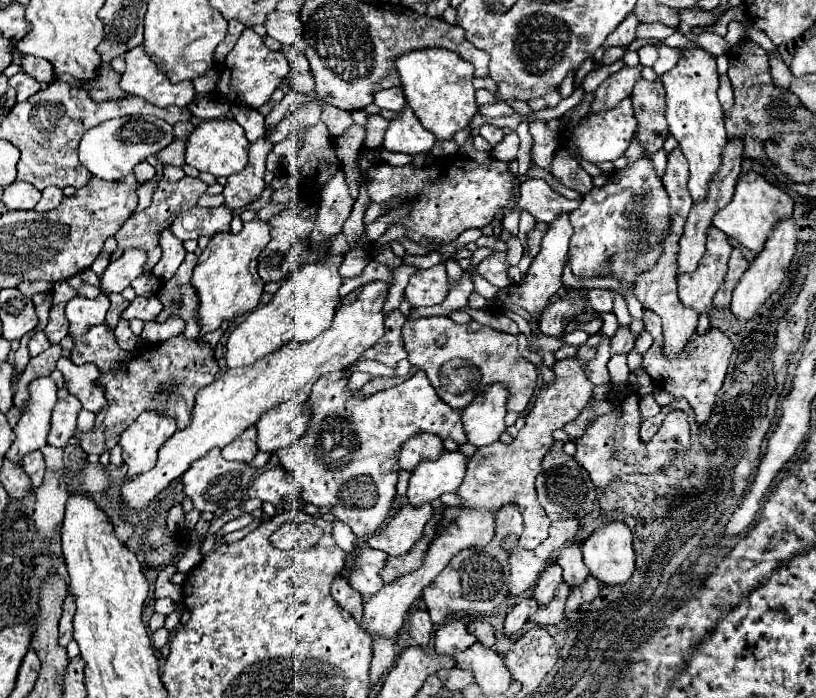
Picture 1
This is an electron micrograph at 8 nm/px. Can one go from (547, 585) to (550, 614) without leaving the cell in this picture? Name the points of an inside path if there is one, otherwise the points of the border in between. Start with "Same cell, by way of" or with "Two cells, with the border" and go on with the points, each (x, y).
Two cells, with the border (540, 606), (545, 606), (547, 605), (547, 603), (550, 603), (553, 600), (553, 597), (557, 592), (557, 587), (559, 587), (559, 585), (564, 580)

